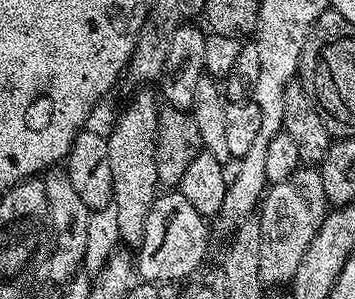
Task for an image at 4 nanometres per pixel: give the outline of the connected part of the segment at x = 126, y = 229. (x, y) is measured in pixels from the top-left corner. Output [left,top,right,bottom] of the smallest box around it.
[107,89,161,249]

